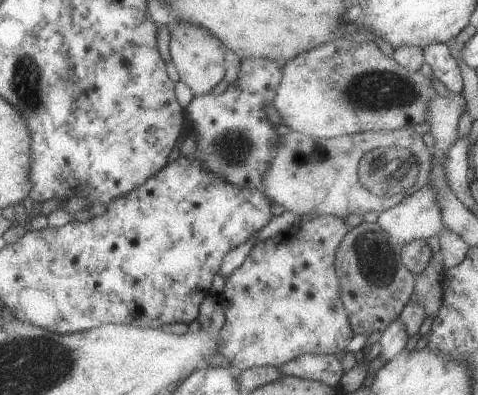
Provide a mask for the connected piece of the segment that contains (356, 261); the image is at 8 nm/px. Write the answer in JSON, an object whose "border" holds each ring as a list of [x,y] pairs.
{"border":[[[356,221],[338,249],[342,299],[358,335],[385,332],[404,313],[416,293],[417,277],[403,260],[404,241],[392,237],[379,223]]]}

